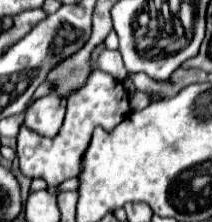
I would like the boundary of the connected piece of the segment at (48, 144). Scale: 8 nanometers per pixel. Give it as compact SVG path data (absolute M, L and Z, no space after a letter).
M93 70L87 84L79 92L69 96L67 116L61 132L55 138L43 138L21 126L21 132L17 136L17 156L21 162L21 172L29 178L43 178L49 186L57 186L63 180L77 176L79 168L83 168L83 152L91 142L93 130L97 126L103 126L109 132L111 128L121 124L129 116L129 112L129 94L125 86L113 76L101 70Z

